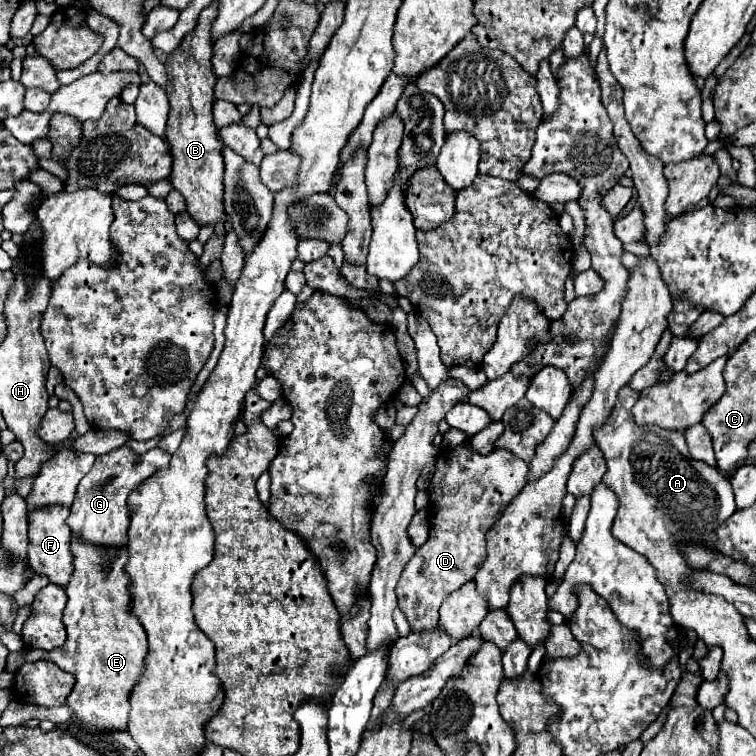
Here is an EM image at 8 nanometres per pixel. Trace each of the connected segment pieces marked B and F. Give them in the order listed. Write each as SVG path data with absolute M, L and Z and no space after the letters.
M213 1L209 7L205 7L205 11L201 11L201 17L197 21L197 27L193 29L193 33L189 33L177 51L173 51L165 63L167 67L167 95L169 95L169 103L171 103L171 111L169 111L169 121L167 121L167 143L171 145L171 155L173 155L173 173L171 173L171 185L185 197L187 201L187 213L201 225L217 225L223 217L225 217L225 207L223 207L223 193L225 193L225 185L223 185L223 175L225 175L225 165L223 165L223 157L221 157L221 143L217 141L217 129L213 125L213 115L211 115L211 107L213 107L213 85L217 81L215 73L213 73L213 65L211 65L211 55L213 55L213 47L209 45L209 25L213 23L213 5L217 5L217 1Z
M57 507L55 509L37 509L29 513L29 553L27 553L27 565L37 575L45 575L53 585L65 589L73 575L73 553L71 553L71 533L65 525L65 519L69 517L69 507Z

